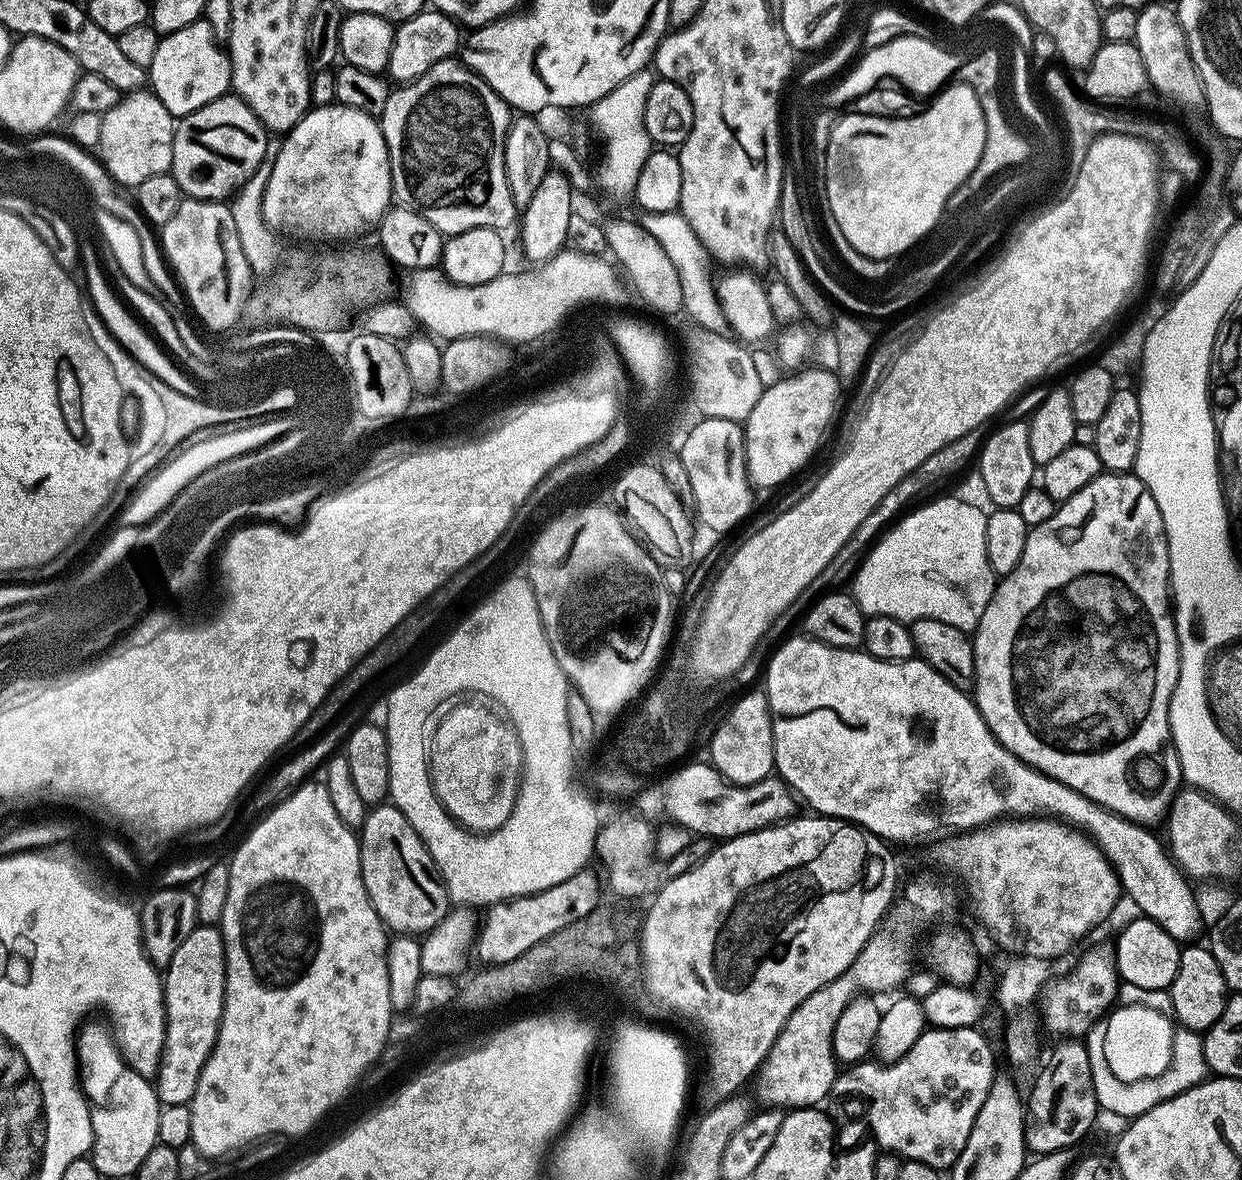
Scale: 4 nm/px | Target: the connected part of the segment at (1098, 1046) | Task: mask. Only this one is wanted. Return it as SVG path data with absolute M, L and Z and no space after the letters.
M1177 1027L1174 1041L1169 1048L1167 1064L1164 1064L1164 1068L1160 1072L1151 1076L1135 1077L1130 1072L1122 1071L1119 1065L1108 1060L1107 1040L1108 1036L1091 1036L1089 1032L1084 1036L1090 1054L1091 1076L1094 1078L1097 1105L1103 1111L1105 1109L1116 1116L1126 1118L1125 1120L1135 1119L1155 1105L1161 1104L1162 1101L1169 1100L1170 1097L1192 1088L1198 1083L1203 1083L1207 1077L1203 1039L1199 1033L1192 1032L1188 1028Z

